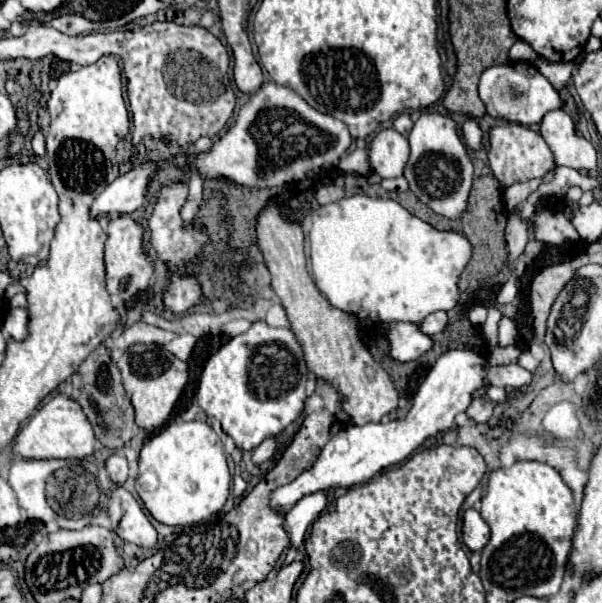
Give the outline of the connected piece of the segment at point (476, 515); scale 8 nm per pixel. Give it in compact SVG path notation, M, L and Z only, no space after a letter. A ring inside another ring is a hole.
M468 508L462 516L462 540L474 552L482 550L490 538L490 528L478 510Z

